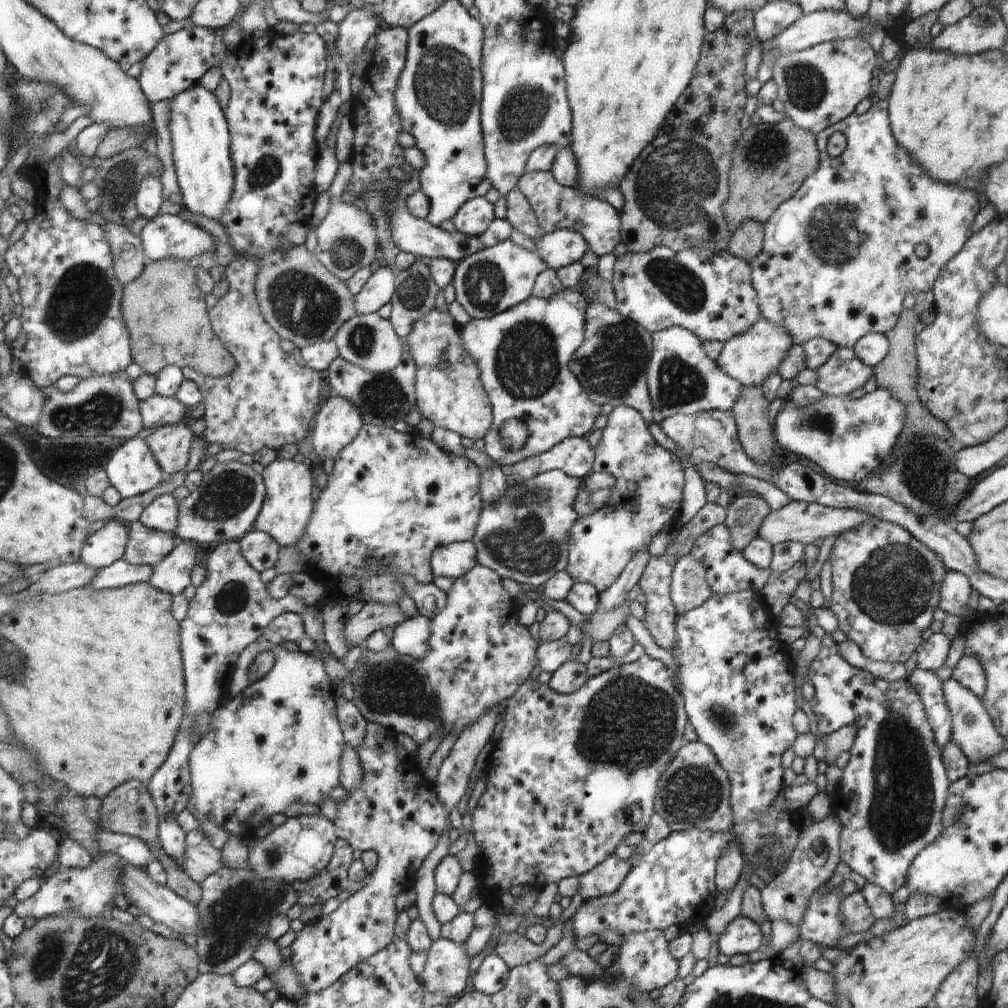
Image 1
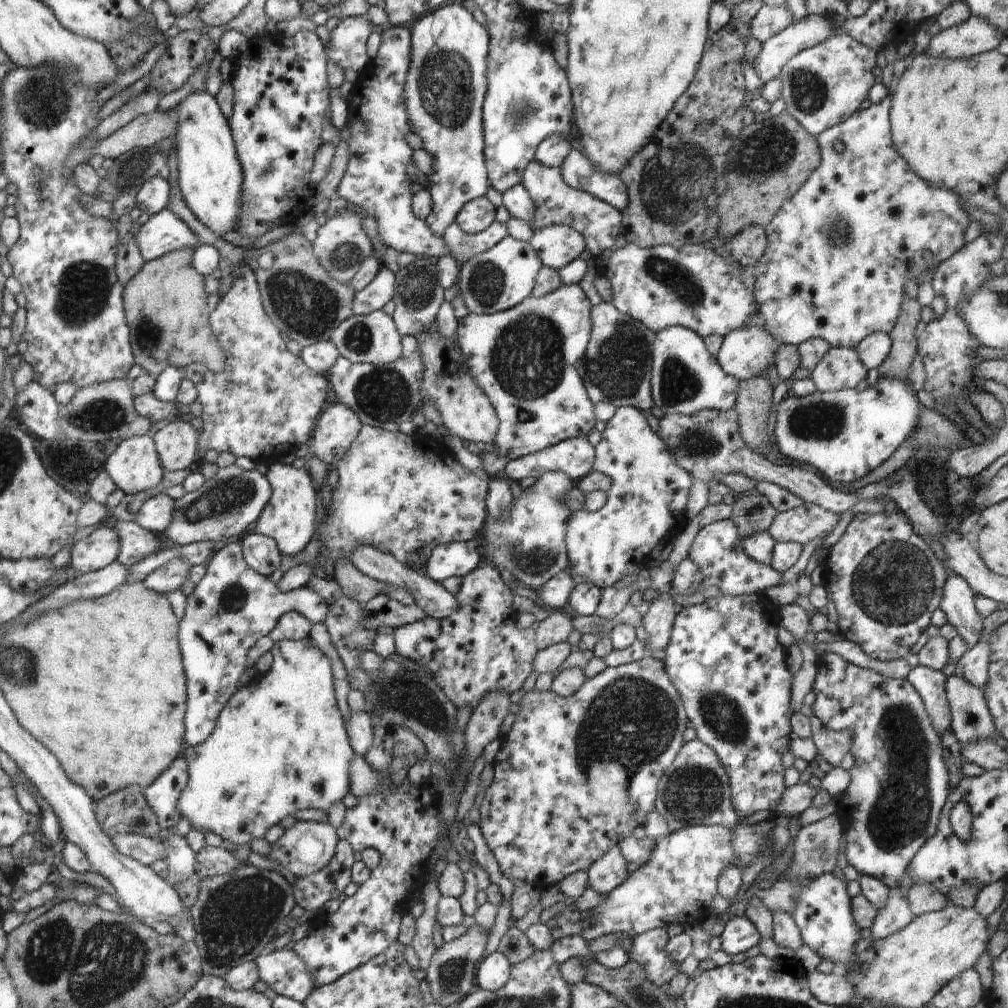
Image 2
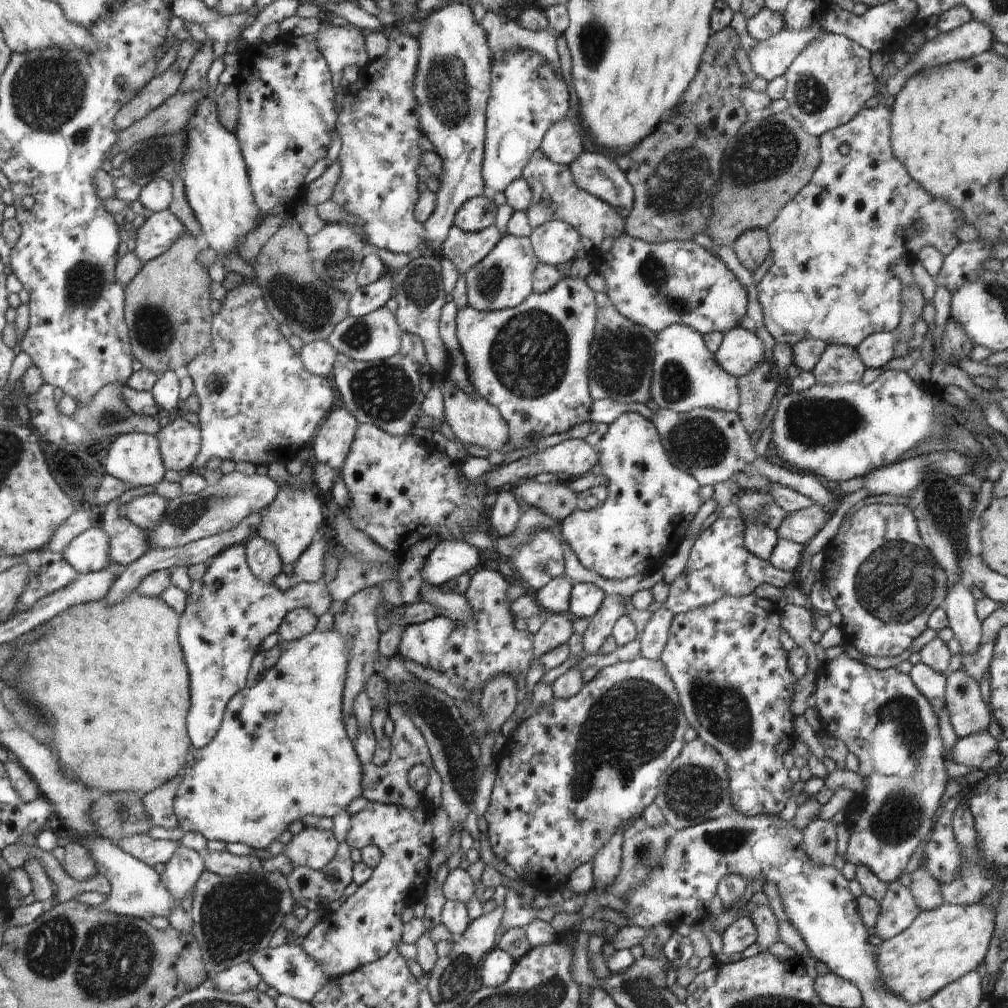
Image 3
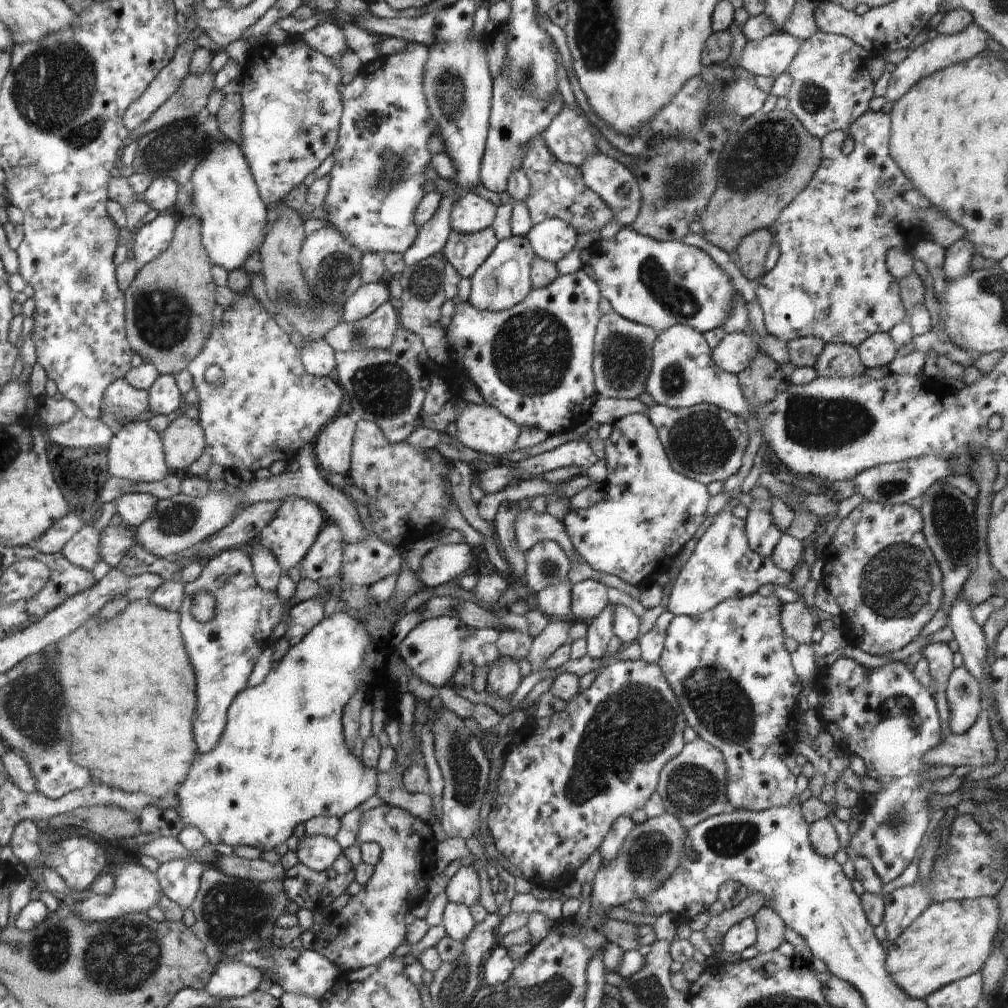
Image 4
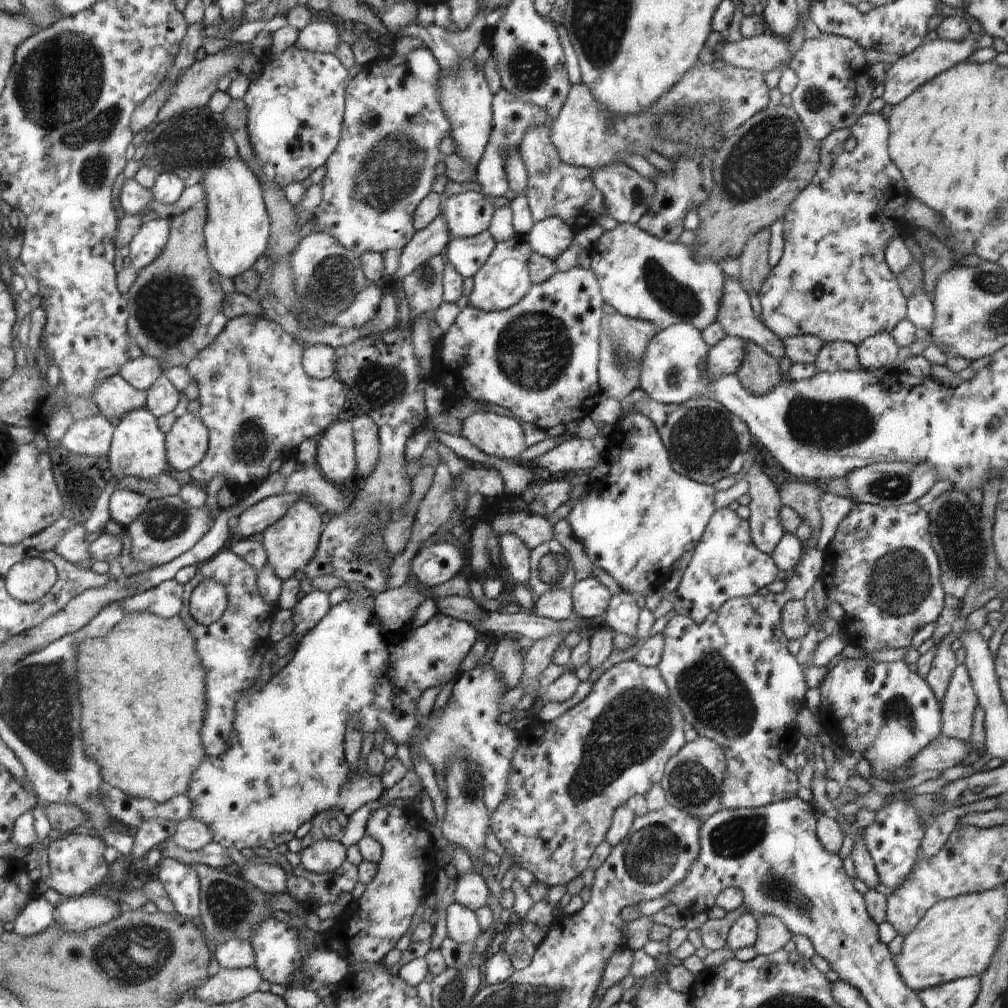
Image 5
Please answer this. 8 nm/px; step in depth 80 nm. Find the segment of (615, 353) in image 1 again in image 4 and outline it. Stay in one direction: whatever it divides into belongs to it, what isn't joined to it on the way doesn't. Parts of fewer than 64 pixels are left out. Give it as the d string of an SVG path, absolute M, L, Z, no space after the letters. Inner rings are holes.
M615 311L600 318L596 328L593 362L594 384L599 398L637 399L645 392L646 378L651 372L652 346L656 338L654 328L627 320Z

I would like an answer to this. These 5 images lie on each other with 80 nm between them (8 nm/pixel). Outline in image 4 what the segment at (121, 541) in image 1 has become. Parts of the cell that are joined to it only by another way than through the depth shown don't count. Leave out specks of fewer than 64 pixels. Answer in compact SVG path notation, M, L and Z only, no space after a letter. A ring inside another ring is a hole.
M85 525L64 544L60 552L74 566L91 572L101 561L98 544L100 544L100 534L96 528Z

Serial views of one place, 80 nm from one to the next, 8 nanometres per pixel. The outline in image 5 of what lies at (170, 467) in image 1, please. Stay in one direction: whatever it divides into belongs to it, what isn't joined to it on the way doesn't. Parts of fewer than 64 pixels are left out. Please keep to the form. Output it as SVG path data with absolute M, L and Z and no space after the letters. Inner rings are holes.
M186 412L177 418L166 434L171 469L184 472L198 466L206 456L209 438L208 428L199 414Z

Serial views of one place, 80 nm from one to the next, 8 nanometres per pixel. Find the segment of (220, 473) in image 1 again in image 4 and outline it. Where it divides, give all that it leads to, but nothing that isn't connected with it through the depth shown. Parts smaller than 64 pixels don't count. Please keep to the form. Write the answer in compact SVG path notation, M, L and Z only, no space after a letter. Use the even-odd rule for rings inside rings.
M312 444L306 446L302 450L302 454L298 456L297 461L300 468L297 472L287 470L268 480L253 478L248 482L237 477L238 484L234 484L234 486L228 484L228 488L222 494L209 490L208 494L204 494L202 498L188 498L179 493L171 498L158 499L154 512L148 514L148 518L144 520L143 524L138 524L136 528L133 528L137 530L135 542L157 558L180 557L188 549L225 529L244 508L257 505L258 502L282 501L290 496L317 503L322 510L326 510L332 523L342 528L342 536L344 536L346 544L362 542L362 538L366 538L368 532L360 522L358 508L347 499L348 496L345 496L340 488L328 483L325 474L320 467L316 466L315 458L315 448Z

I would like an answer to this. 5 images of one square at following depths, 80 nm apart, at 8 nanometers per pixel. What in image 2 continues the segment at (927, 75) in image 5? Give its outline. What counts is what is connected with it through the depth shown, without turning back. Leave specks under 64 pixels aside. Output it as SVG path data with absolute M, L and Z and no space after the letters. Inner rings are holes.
M972 14L968 21L932 36L926 54L947 59L965 59L991 51L1003 34L984 17Z

